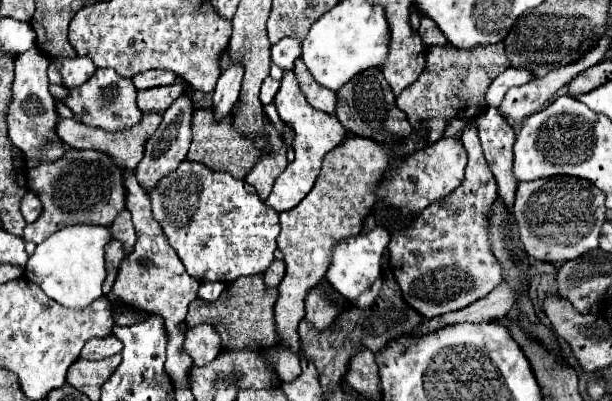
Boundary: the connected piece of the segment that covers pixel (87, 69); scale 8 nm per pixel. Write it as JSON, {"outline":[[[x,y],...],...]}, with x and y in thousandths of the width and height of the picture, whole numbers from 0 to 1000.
{"outline":[[[80,140],[80,155],[93,170],[93,180],[103,195],[103,209],[109,219],[132,214],[158,175],[152,165],[149,145],[129,145],[129,140],[123,140],[123,145],[93,145],[93,140]]]}

